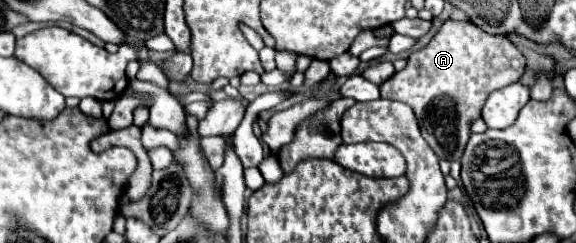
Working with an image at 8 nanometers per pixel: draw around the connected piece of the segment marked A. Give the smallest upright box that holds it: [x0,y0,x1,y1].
[379,19,525,161]

